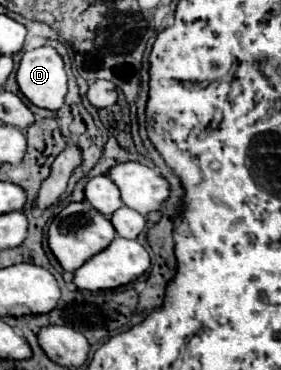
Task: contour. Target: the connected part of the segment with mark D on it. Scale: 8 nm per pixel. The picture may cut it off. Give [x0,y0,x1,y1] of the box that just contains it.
[17,46,67,110]

